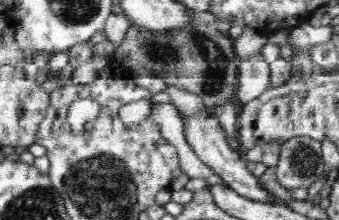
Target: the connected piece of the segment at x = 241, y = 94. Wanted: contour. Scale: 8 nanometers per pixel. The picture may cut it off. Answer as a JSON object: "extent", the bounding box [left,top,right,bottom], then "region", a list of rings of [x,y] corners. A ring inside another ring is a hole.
{"extent":[235,53,271,111],"region":[[[261,53],[246,59],[238,60],[238,85],[235,89],[237,111],[244,105],[254,101],[256,97],[270,88],[271,71],[269,63],[264,60]]]}

